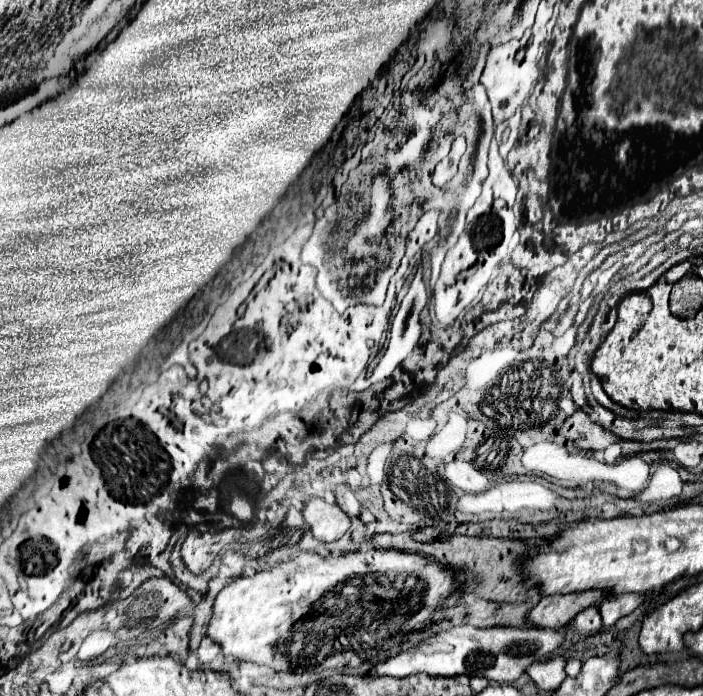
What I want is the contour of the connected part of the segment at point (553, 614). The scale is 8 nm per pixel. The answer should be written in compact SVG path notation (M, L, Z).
M601 590L543 596L541 602L529 612L527 620L529 624L541 626L541 628L567 626L569 620L573 620L581 610L585 610L587 606L599 604L601 598L605 598L605 592Z

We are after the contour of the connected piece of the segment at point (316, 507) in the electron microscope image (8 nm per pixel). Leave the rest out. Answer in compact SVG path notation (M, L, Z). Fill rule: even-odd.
M323 498L307 500L303 516L313 536L321 542L339 540L351 526L351 518L337 504L327 504Z

